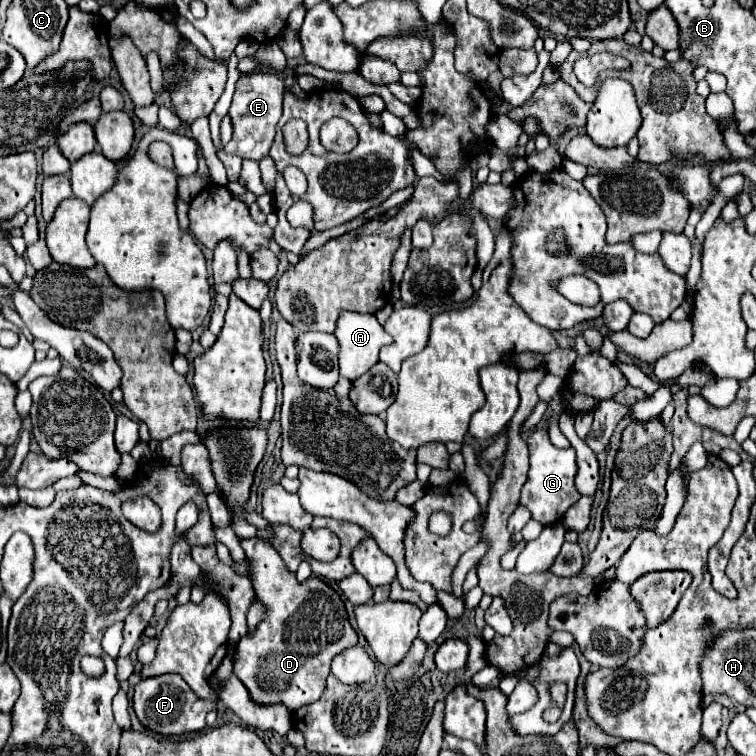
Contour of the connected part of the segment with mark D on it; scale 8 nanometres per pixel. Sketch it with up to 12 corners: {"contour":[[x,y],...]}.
{"contour":[[244,538],[270,608],[234,650],[256,702],[306,706],[358,644],[342,598]]}

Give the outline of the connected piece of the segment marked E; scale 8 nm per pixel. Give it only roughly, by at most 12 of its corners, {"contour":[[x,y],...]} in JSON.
{"contour":[[276,72],[240,76],[226,154],[268,156],[282,116]]}

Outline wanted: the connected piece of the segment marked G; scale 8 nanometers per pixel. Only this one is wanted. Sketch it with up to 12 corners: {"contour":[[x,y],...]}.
{"contour":[[528,436],[520,504],[542,526],[560,524],[580,498],[576,452]]}

